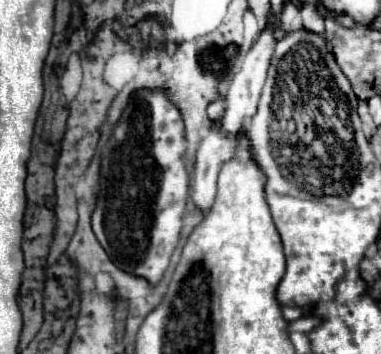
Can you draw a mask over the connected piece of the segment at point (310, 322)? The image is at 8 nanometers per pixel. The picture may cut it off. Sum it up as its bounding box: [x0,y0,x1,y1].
[287,315,321,335]

